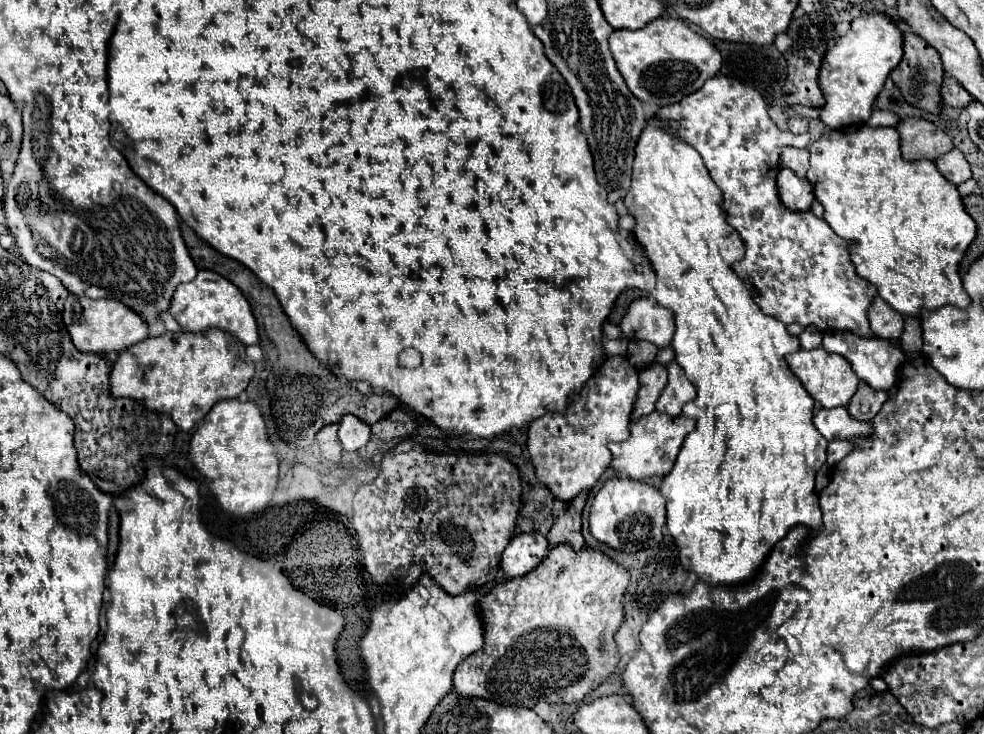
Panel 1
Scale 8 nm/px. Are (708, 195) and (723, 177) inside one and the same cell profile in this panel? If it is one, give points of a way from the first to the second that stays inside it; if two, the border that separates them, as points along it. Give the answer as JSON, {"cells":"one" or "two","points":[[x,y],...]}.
{"cells":"two","points":[[682,142],[692,146],[702,157],[714,184],[721,190],[723,207],[727,212],[727,221],[740,233],[742,239]]}

